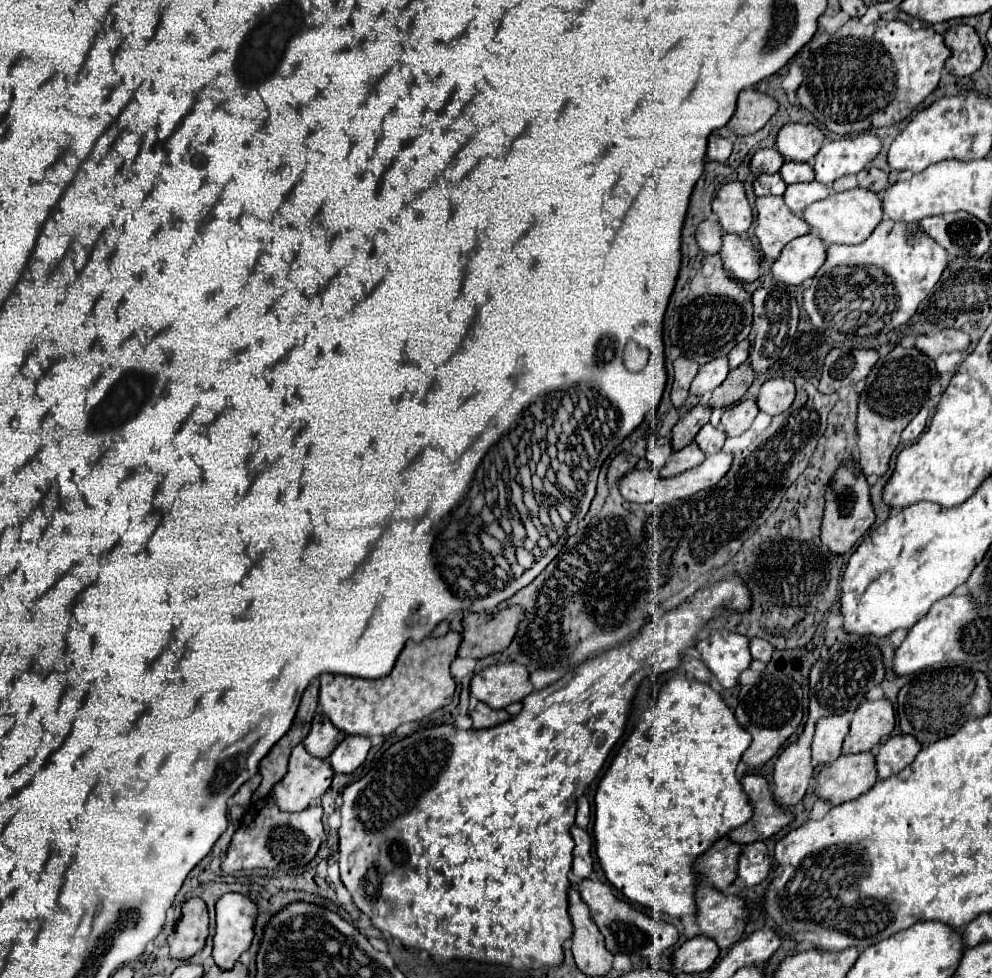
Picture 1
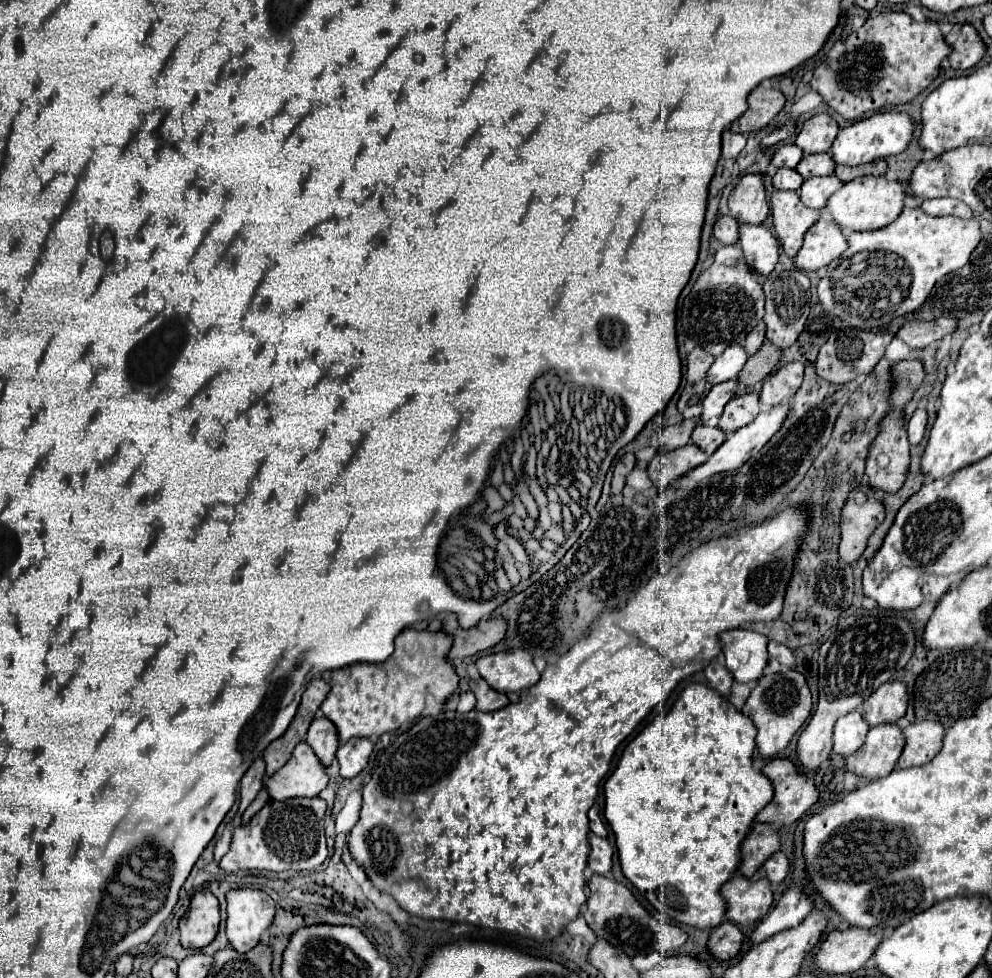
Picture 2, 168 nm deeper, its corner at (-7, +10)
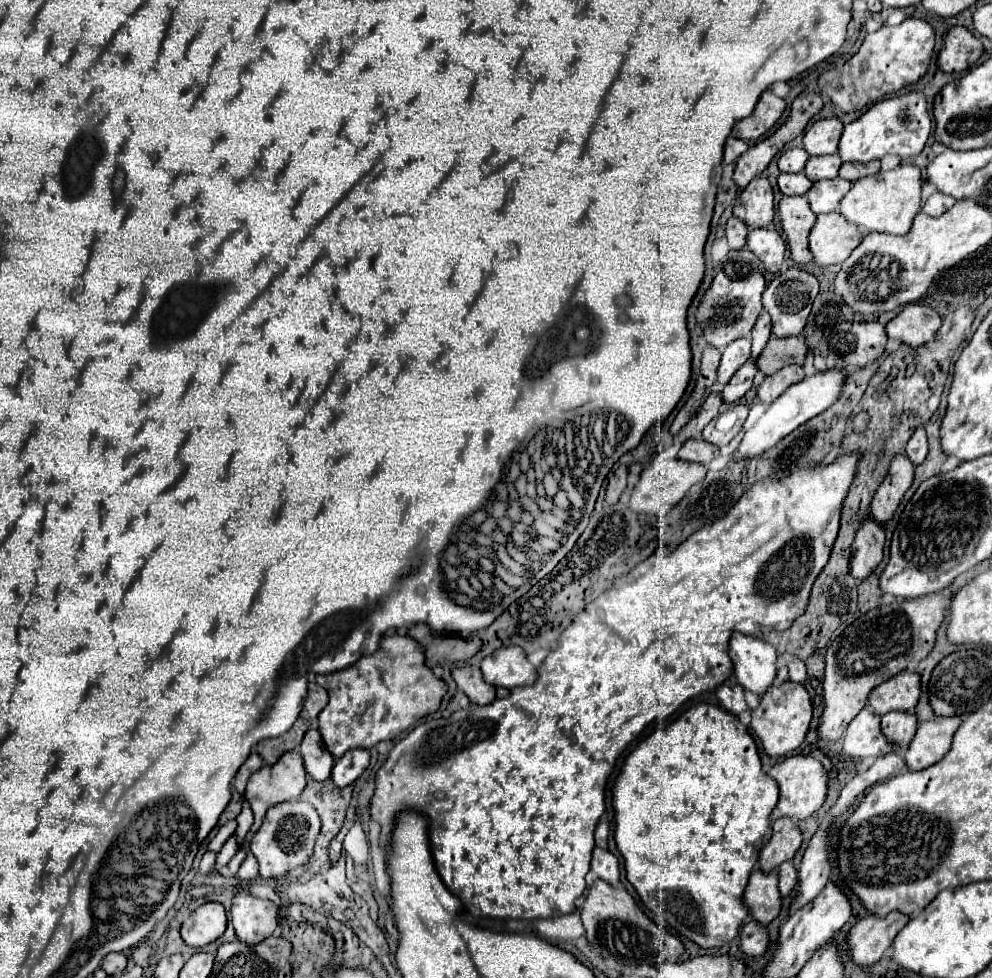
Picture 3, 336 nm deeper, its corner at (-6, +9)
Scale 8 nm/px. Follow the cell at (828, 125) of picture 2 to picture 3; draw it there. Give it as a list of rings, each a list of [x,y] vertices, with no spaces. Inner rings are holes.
[[[822,118],[810,124],[804,132],[804,150],[810,156],[834,154],[838,150],[838,140],[842,134],[840,118]]]

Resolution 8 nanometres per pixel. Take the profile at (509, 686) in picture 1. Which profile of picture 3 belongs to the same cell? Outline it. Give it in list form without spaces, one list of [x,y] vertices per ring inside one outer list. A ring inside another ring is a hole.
[[[502,646],[482,660],[482,676],[490,686],[516,688],[532,686],[538,680],[536,668],[518,646]]]

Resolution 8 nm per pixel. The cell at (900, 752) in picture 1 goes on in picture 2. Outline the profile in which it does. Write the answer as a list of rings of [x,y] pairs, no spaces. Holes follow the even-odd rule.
[[[919,721],[911,723],[907,729],[903,729],[903,733],[907,737],[907,745],[899,757],[897,767],[907,769],[929,763],[941,751],[945,727],[935,721]]]

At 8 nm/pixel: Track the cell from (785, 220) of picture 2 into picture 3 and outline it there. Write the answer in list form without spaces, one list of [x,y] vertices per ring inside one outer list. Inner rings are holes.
[[[782,196],[778,212],[782,230],[788,238],[792,260],[796,264],[808,264],[812,260],[808,234],[816,222],[816,214],[810,210],[806,196]]]

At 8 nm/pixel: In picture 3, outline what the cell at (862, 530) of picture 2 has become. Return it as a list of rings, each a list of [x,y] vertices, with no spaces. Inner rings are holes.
[[[866,516],[862,528],[854,536],[854,552],[850,556],[850,574],[858,580],[870,576],[870,572],[880,564],[884,556],[884,528]]]

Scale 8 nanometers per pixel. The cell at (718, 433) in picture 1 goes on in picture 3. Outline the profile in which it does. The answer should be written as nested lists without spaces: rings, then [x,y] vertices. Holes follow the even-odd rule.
[[[702,438],[686,440],[678,452],[678,458],[688,460],[688,462],[698,462],[698,464],[708,464],[710,460],[718,456],[720,456],[720,448]]]

